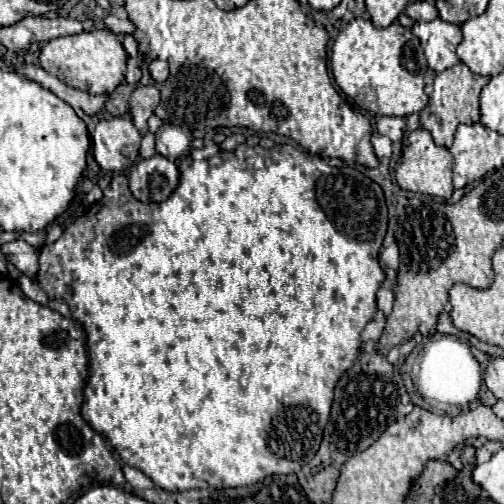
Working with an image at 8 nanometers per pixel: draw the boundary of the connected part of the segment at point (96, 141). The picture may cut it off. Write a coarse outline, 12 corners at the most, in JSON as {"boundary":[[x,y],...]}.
{"boundary":[[130,117],[98,121],[92,153],[104,171],[138,159],[140,133]]}

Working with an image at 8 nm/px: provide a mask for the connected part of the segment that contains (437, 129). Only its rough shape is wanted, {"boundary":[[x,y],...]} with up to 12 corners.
{"boundary":[[464,63],[436,75],[420,125],[452,147],[460,123],[480,121],[488,77]]}

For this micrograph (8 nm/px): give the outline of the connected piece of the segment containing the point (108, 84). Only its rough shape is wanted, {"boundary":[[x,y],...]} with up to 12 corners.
{"boundary":[[110,29],[58,37],[40,67],[68,87],[112,93],[126,51]]}

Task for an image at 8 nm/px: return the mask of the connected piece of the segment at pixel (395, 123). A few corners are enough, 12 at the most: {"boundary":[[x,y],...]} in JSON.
{"boundary":[[380,117],[378,133],[400,141],[406,131],[402,117]]}

